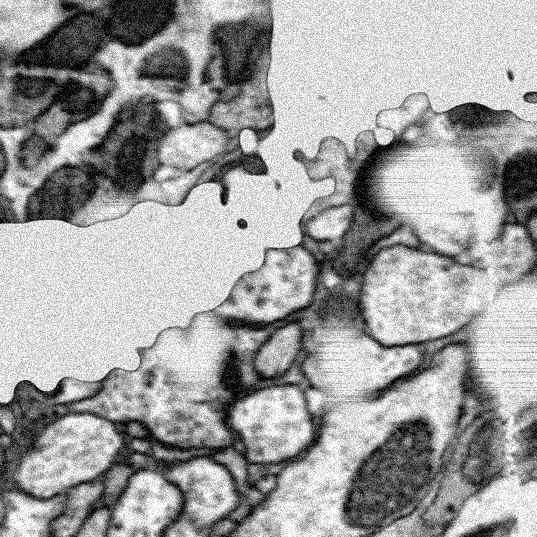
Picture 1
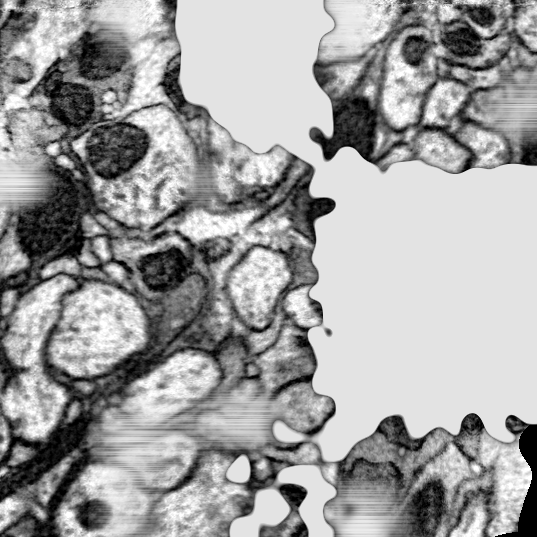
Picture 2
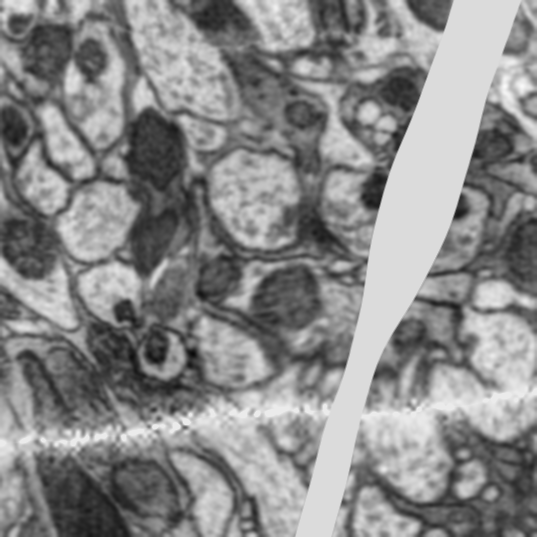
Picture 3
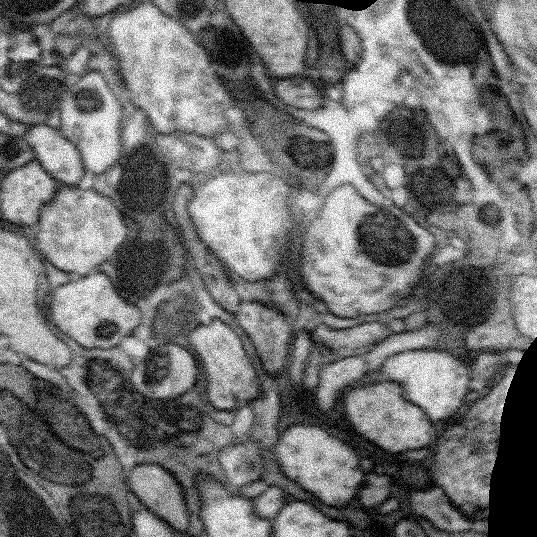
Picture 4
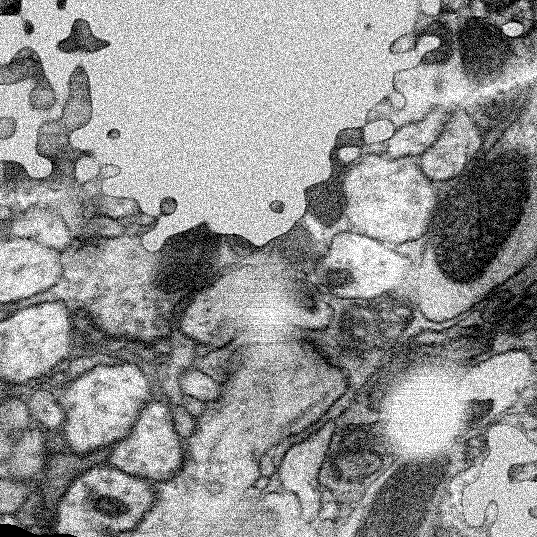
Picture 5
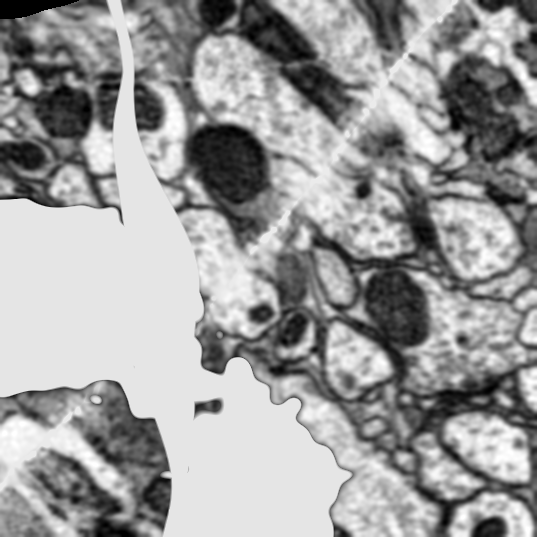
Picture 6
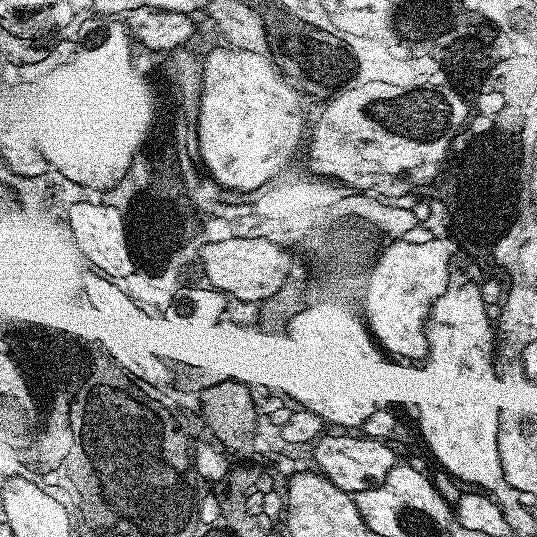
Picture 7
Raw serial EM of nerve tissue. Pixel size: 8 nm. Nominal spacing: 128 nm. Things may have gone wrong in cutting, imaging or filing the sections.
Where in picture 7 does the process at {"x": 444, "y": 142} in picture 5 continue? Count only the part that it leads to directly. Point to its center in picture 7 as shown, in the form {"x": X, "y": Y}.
{"x": 19, "y": 145}

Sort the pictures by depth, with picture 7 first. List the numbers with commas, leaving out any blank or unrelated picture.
7, 2, 4, 3, 5, 6, 1

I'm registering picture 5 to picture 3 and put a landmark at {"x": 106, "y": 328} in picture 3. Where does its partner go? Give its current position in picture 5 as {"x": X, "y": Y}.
{"x": 376, "y": 304}

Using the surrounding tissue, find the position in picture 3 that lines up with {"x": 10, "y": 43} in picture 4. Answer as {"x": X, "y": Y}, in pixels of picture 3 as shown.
{"x": 12, "y": 0}

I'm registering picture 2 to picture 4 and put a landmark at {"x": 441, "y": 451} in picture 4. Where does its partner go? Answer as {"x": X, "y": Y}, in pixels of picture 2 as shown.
{"x": 21, "y": 384}

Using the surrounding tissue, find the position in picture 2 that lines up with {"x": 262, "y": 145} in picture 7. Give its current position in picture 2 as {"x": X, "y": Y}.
{"x": 246, "y": 162}

